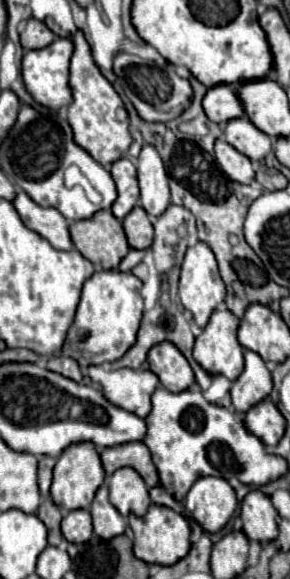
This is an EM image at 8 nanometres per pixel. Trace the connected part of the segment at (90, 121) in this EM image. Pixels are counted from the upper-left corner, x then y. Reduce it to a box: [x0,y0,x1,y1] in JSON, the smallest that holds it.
[69,31,131,167]

